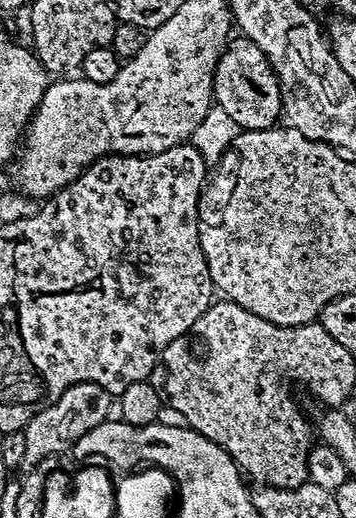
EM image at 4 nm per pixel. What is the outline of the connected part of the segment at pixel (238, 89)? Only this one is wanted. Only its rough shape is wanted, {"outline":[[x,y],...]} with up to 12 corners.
{"outline":[[249,38],[226,45],[213,101],[241,130],[282,117],[281,85]]}

